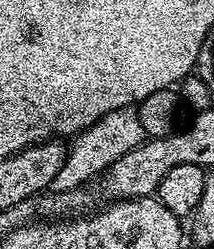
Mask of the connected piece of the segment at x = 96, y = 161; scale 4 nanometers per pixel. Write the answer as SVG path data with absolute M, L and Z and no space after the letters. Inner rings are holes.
M124 107L99 117L95 125L72 136L71 146L65 153L63 169L55 173L53 187L59 191L66 191L86 186L90 182L88 179L96 180L102 171L107 170L115 161L119 161L119 157L123 157L131 149L144 143L146 138L143 125L139 125L139 117L133 107Z

